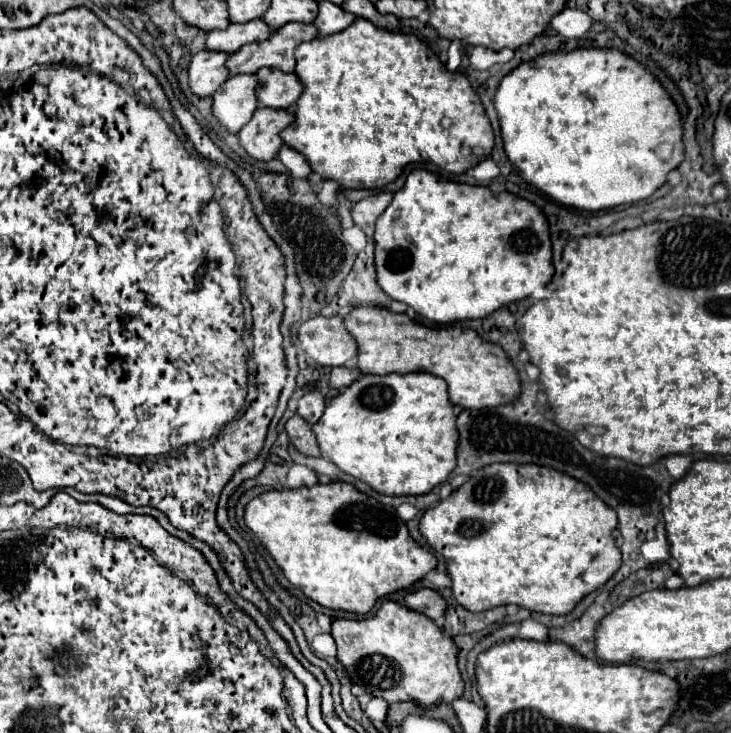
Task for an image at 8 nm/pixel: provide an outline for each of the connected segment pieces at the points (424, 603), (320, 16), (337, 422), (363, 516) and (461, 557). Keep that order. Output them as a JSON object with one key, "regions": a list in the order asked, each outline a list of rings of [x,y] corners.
{"regions":[[[[420,588],[416,592],[406,594],[404,606],[414,610],[414,612],[420,612],[420,614],[432,618],[432,620],[436,620],[436,618],[440,618],[444,614],[446,602],[438,592],[430,590],[430,588]]],[[[320,2],[318,4],[318,14],[316,14],[312,24],[318,30],[318,36],[328,36],[328,34],[336,34],[336,32],[344,30],[354,20],[356,20],[356,16],[350,16],[340,6],[336,6],[332,2]]],[[[412,372],[412,374],[362,376],[362,378],[354,380],[348,388],[344,388],[338,396],[334,396],[334,398],[328,402],[328,406],[326,406],[326,410],[324,410],[324,414],[322,414],[322,418],[320,418],[316,424],[312,424],[312,430],[314,430],[314,434],[316,434],[318,446],[320,446],[320,450],[322,450],[322,456],[328,458],[328,460],[332,460],[342,472],[346,472],[346,474],[350,474],[350,476],[354,476],[354,478],[366,482],[372,490],[376,490],[376,492],[380,492],[380,494],[388,494],[388,496],[418,496],[418,494],[430,492],[430,490],[432,490],[434,486],[438,486],[438,484],[442,484],[442,482],[448,478],[448,474],[454,470],[454,466],[456,466],[458,432],[456,432],[454,420],[456,420],[456,416],[454,416],[452,404],[450,404],[450,400],[448,400],[448,386],[446,386],[446,382],[440,380],[440,378],[436,378],[436,376],[432,376],[432,374],[424,374],[424,372],[422,372],[422,374],[420,374],[420,372],[416,374],[416,372]]],[[[330,482],[296,490],[270,490],[248,502],[244,510],[246,526],[264,544],[286,580],[302,590],[308,598],[330,610],[366,614],[374,602],[390,592],[410,588],[416,580],[436,568],[436,558],[420,548],[408,534],[406,524],[396,516],[392,506],[360,494],[352,484]]],[[[490,464],[490,466],[480,468],[478,474],[472,474],[470,480],[464,482],[458,490],[454,490],[446,500],[442,500],[442,502],[438,502],[434,508],[426,510],[424,516],[422,516],[422,520],[420,520],[420,534],[426,538],[426,542],[430,544],[430,548],[432,548],[434,552],[438,552],[438,554],[446,560],[446,570],[448,570],[448,576],[450,576],[450,580],[452,580],[452,598],[454,598],[460,606],[464,606],[466,610],[470,610],[470,612],[484,612],[484,610],[490,610],[490,608],[494,608],[494,606],[516,604],[516,606],[520,606],[520,608],[526,608],[526,610],[532,610],[532,612],[542,612],[542,614],[568,614],[586,594],[590,594],[590,592],[594,592],[596,588],[600,588],[602,584],[606,584],[606,582],[612,578],[612,574],[620,568],[620,550],[616,548],[616,542],[614,542],[614,550],[612,550],[612,530],[614,530],[614,528],[616,528],[616,512],[614,512],[612,508],[608,508],[606,504],[602,504],[602,500],[598,500],[598,498],[594,496],[594,492],[590,492],[590,488],[586,488],[586,484],[582,484],[582,482],[578,482],[578,480],[574,480],[574,478],[570,478],[570,476],[566,476],[566,474],[562,474],[562,472],[554,472],[552,468],[530,466],[530,464]]]]}

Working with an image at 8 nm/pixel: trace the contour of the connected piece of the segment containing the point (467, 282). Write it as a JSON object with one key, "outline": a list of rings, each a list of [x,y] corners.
{"outline":[[[412,170],[406,178],[406,184],[394,194],[394,200],[390,202],[390,206],[384,210],[384,214],[378,218],[376,222],[376,234],[374,234],[374,242],[376,242],[376,250],[374,250],[374,264],[376,264],[376,278],[378,278],[378,286],[392,298],[398,302],[408,304],[418,316],[422,316],[424,320],[432,322],[432,324],[452,324],[458,320],[476,320],[476,318],[486,318],[488,314],[492,314],[494,310],[498,310],[504,304],[510,302],[518,302],[526,296],[530,296],[536,288],[546,286],[552,280],[554,274],[554,266],[552,266],[552,246],[550,246],[550,230],[548,230],[548,222],[546,216],[528,200],[522,200],[510,192],[502,192],[502,194],[492,194],[490,188],[484,186],[470,186],[470,184],[456,184],[450,180],[444,180],[438,174],[432,174],[428,170]]]}

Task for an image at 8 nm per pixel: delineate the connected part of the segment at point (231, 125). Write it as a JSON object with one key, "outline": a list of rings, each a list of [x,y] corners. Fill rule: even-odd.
{"outline":[[[230,76],[226,84],[212,96],[212,114],[222,128],[238,134],[254,114],[254,76]]]}

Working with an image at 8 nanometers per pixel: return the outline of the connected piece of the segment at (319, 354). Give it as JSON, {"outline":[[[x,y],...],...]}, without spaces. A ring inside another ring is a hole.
{"outline":[[[340,316],[308,318],[298,328],[298,344],[324,368],[344,366],[356,360],[356,344],[350,340],[346,328],[342,328]]]}

